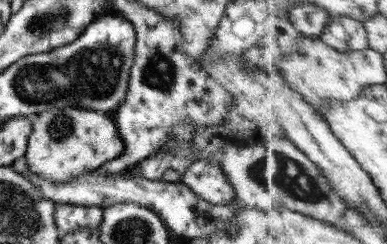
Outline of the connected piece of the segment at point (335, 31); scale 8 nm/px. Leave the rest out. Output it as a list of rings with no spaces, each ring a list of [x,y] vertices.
[[[333,16],[321,38],[341,51],[355,52],[370,48],[365,23],[347,16]]]

